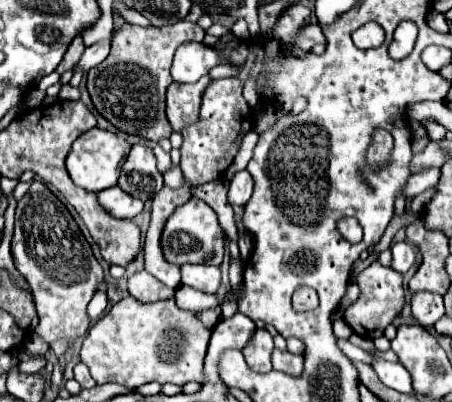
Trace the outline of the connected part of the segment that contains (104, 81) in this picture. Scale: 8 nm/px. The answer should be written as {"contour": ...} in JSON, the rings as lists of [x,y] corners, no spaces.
{"contour":[[[176,22],[162,28],[156,26],[134,26],[122,24],[112,34],[112,48],[108,58],[88,72],[88,92],[94,108],[118,130],[126,134],[138,134],[146,140],[158,142],[160,138],[170,138],[172,128],[164,112],[166,88],[170,80],[170,64],[174,50],[184,42],[202,42],[204,30],[192,22]]]}

